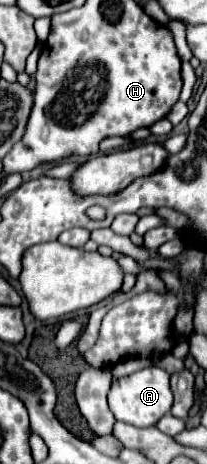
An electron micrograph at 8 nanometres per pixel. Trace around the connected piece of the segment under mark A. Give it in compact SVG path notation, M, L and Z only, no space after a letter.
M149 365L133 375L113 381L111 393L107 395L109 409L117 421L123 421L133 427L153 427L173 405L173 393L169 385L169 373L157 365Z

